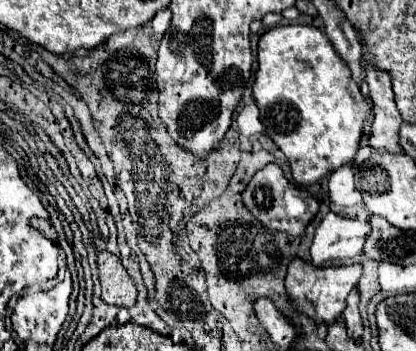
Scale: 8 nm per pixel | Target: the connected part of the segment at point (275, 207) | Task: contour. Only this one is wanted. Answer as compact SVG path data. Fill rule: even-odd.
M266 165L264 169L260 169L260 171L252 177L252 181L248 183L248 187L246 187L246 191L244 191L242 197L244 197L244 203L246 203L246 207L250 209L250 213L252 213L258 221L262 221L266 227L278 229L278 231L286 231L288 235L302 235L304 229L306 229L306 225L310 223L310 219L312 219L312 217L316 215L316 211L318 211L318 201L310 195L310 197L306 199L305 205L303 198L298 195L293 188L288 187L286 189L286 187L288 187L288 179L284 177L282 169L280 169L278 165Z

